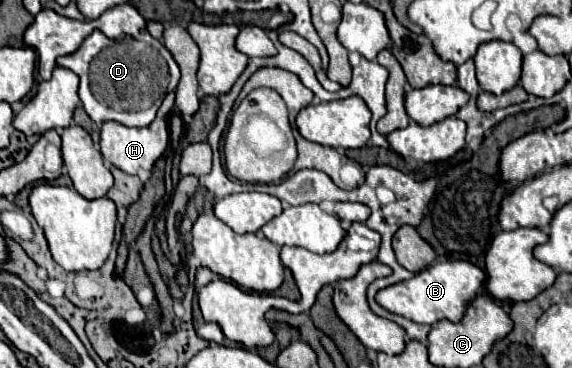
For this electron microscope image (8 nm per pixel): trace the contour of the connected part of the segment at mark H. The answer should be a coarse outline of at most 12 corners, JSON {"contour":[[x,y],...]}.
{"contour":[[167,94],[147,128],[101,126],[103,160],[131,175],[151,176],[167,148]]}

